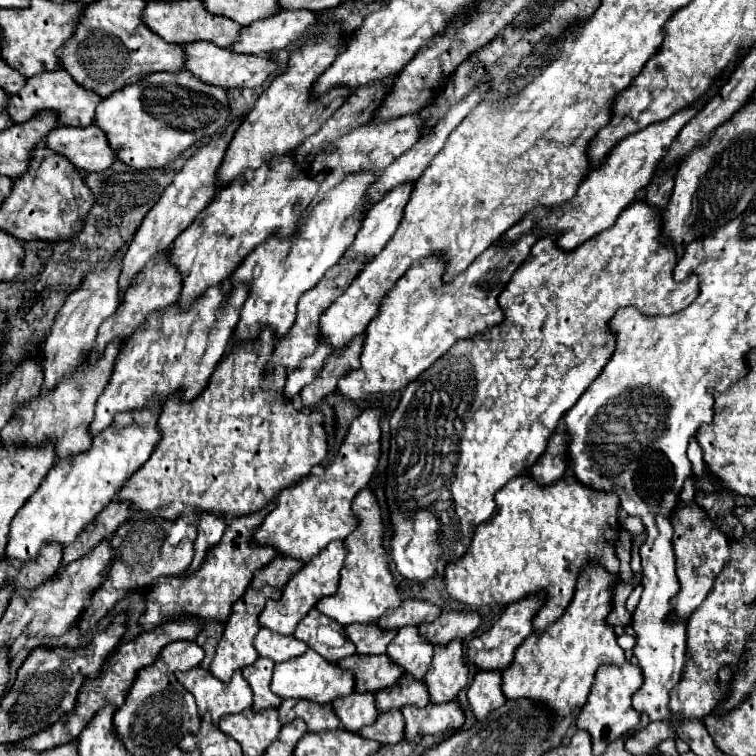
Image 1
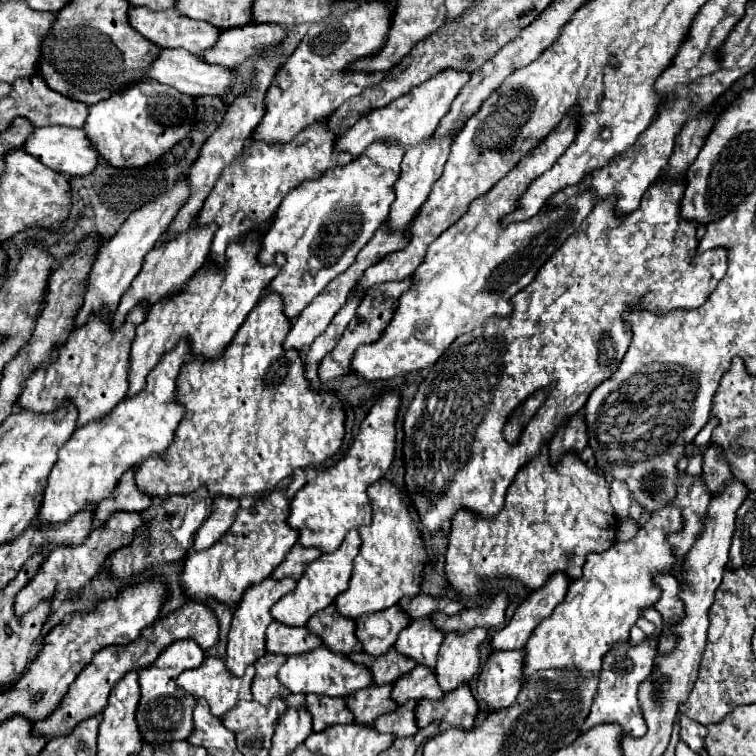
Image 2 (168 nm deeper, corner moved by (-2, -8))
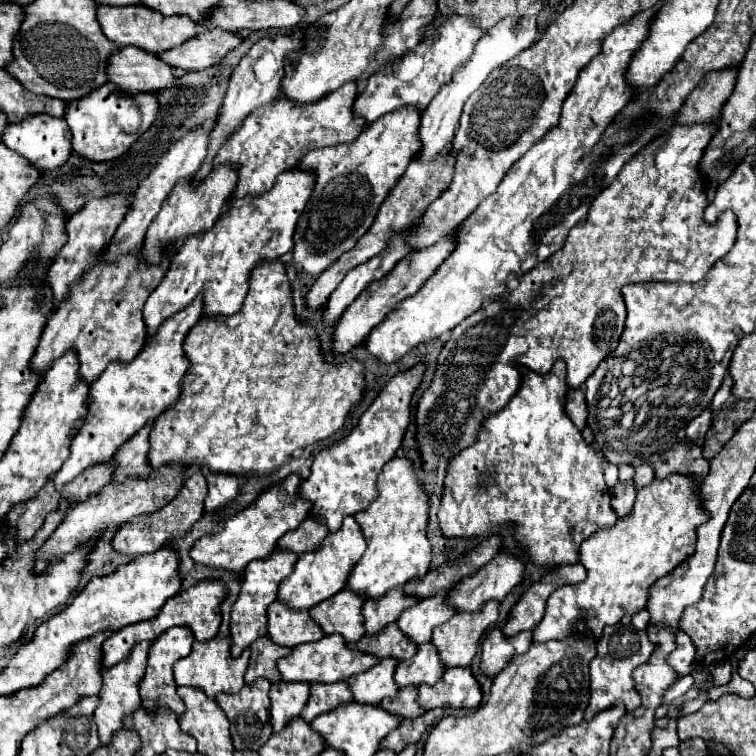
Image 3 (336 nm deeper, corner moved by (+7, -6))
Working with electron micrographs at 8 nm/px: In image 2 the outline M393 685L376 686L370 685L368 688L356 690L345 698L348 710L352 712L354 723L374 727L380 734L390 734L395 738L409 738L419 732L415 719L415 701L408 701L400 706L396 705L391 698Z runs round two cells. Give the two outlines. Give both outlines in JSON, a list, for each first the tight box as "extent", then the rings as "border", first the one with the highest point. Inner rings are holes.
[{"extent":[345,685,396,727],"border":[[[393,685],[376,686],[356,690],[345,698],[348,710],[352,712],[354,723],[373,727],[373,722],[381,715],[396,710],[396,702],[391,698]]]},{"extent":[373,701,419,738],"border":[[[408,701],[396,707],[389,714],[381,715],[373,722],[373,727],[380,734],[390,734],[395,738],[409,738],[419,732],[415,719],[415,701]]]}]

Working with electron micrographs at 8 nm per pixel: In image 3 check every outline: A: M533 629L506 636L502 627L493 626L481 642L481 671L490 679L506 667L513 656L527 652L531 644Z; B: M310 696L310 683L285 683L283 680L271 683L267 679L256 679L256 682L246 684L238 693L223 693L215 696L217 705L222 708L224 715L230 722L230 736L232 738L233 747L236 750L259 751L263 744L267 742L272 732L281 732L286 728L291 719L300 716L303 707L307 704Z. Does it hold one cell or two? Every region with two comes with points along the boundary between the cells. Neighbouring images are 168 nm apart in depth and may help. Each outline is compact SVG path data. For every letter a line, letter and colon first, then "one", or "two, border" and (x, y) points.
A: one
B: two, border (272, 683), (268, 689), (268, 698), (270, 701), (269, 718), (273, 731)

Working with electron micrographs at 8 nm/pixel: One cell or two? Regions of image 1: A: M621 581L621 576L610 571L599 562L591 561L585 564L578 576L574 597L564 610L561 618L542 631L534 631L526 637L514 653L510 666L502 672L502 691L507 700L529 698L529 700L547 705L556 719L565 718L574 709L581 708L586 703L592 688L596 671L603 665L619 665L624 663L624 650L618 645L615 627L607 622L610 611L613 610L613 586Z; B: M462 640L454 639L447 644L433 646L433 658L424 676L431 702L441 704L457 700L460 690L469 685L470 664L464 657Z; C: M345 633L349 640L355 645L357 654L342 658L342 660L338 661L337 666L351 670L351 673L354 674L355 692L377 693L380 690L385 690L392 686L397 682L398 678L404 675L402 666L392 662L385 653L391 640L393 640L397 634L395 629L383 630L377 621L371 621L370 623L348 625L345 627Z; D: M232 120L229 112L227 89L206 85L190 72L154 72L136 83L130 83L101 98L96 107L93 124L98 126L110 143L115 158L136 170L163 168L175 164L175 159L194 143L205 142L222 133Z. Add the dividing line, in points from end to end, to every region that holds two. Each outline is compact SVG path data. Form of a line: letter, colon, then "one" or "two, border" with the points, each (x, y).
A: one
B: one
C: two, border (357, 653), (371, 654), (385, 653)
D: one

